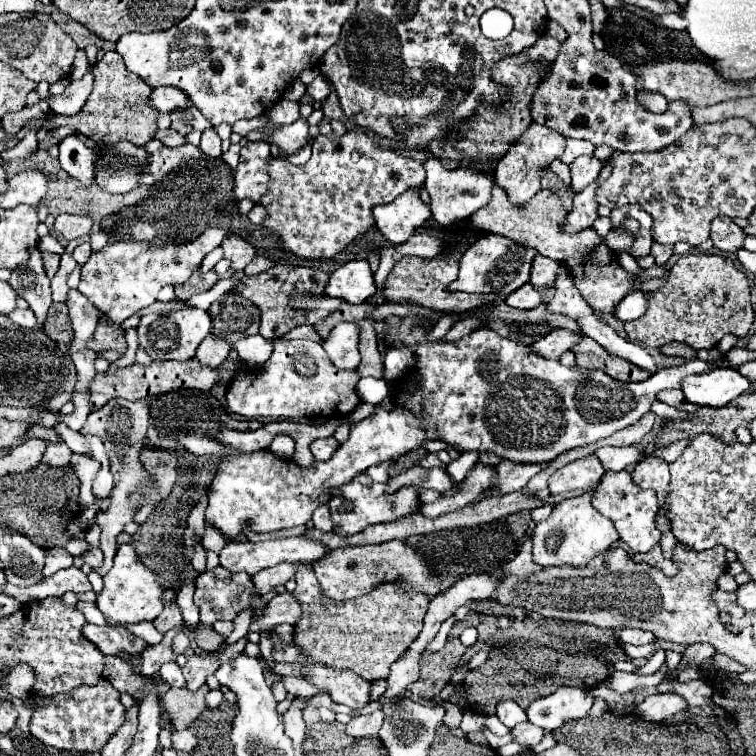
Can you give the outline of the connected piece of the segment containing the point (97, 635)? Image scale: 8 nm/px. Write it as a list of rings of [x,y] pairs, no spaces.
[[[85,623],[83,635],[103,655],[117,655],[121,651],[137,655],[147,647],[147,643],[143,639],[135,637],[125,627],[119,627],[119,625],[103,625],[103,627],[99,627],[99,625],[93,625],[93,623]]]

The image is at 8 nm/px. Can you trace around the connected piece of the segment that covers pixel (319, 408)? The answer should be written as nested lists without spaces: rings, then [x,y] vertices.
[[[273,341],[271,357],[259,369],[245,369],[241,377],[233,379],[227,389],[227,407],[229,411],[243,415],[247,419],[303,419],[313,415],[343,417],[351,413],[359,395],[355,393],[355,383],[359,381],[357,369],[345,371],[337,369],[321,343],[313,341]]]

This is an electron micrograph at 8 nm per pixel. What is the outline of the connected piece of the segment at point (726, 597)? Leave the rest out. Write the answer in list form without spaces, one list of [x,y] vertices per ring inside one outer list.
[[[713,591],[713,603],[717,605],[719,611],[725,611],[729,615],[735,615],[735,617],[743,617],[745,609],[741,609],[735,601],[735,595],[733,593],[725,593],[725,591]]]

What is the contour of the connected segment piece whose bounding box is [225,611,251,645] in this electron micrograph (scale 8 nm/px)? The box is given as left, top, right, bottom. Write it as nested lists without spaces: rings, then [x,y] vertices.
[[[243,611],[241,615],[235,617],[233,625],[235,625],[235,629],[233,629],[233,633],[227,637],[227,643],[225,643],[225,645],[231,645],[231,643],[235,643],[237,639],[241,639],[241,637],[247,635],[249,625],[251,625],[251,613],[249,613],[249,611]]]

